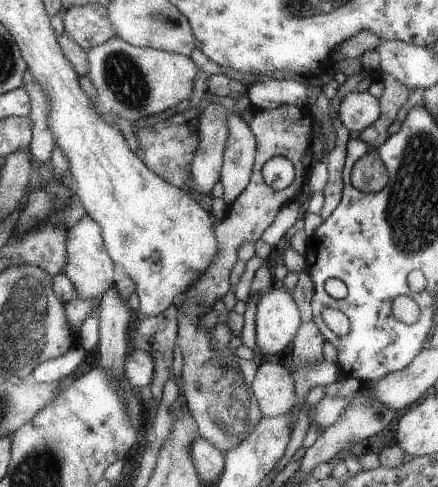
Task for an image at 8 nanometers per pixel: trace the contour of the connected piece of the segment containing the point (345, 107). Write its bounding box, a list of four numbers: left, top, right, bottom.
[339,91,380,132]

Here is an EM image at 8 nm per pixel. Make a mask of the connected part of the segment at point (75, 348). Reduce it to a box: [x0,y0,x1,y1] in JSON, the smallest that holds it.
[30,344,87,383]

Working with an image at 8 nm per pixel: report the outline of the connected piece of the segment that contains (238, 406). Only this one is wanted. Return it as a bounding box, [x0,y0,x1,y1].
[176,291,263,454]

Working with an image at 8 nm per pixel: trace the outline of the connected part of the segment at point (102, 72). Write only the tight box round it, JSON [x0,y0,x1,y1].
[87,35,200,126]

